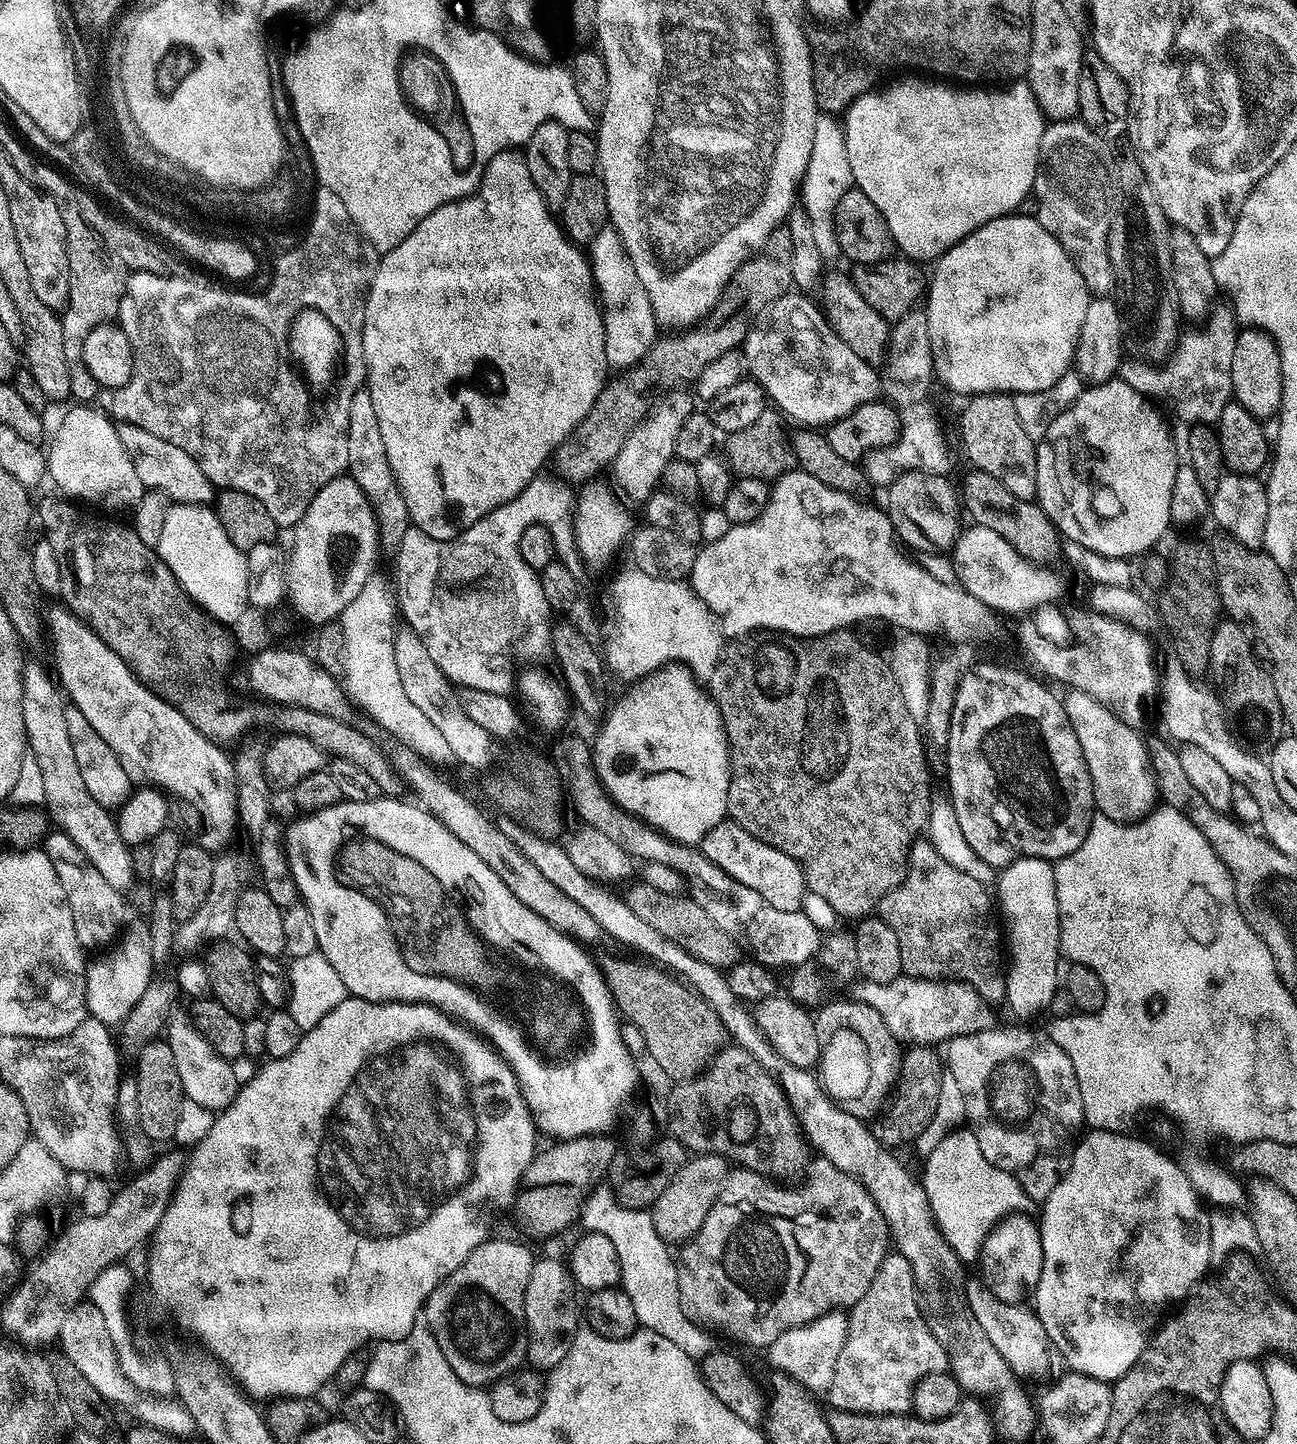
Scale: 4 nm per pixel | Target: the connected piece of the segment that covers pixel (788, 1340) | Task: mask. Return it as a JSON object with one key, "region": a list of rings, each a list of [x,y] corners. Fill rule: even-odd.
{"region":[[[843,1311],[828,1312],[812,1323],[780,1334],[766,1349],[768,1362],[776,1373],[791,1377],[810,1392],[829,1391],[833,1384],[834,1366],[845,1344],[847,1329],[847,1315]]]}

